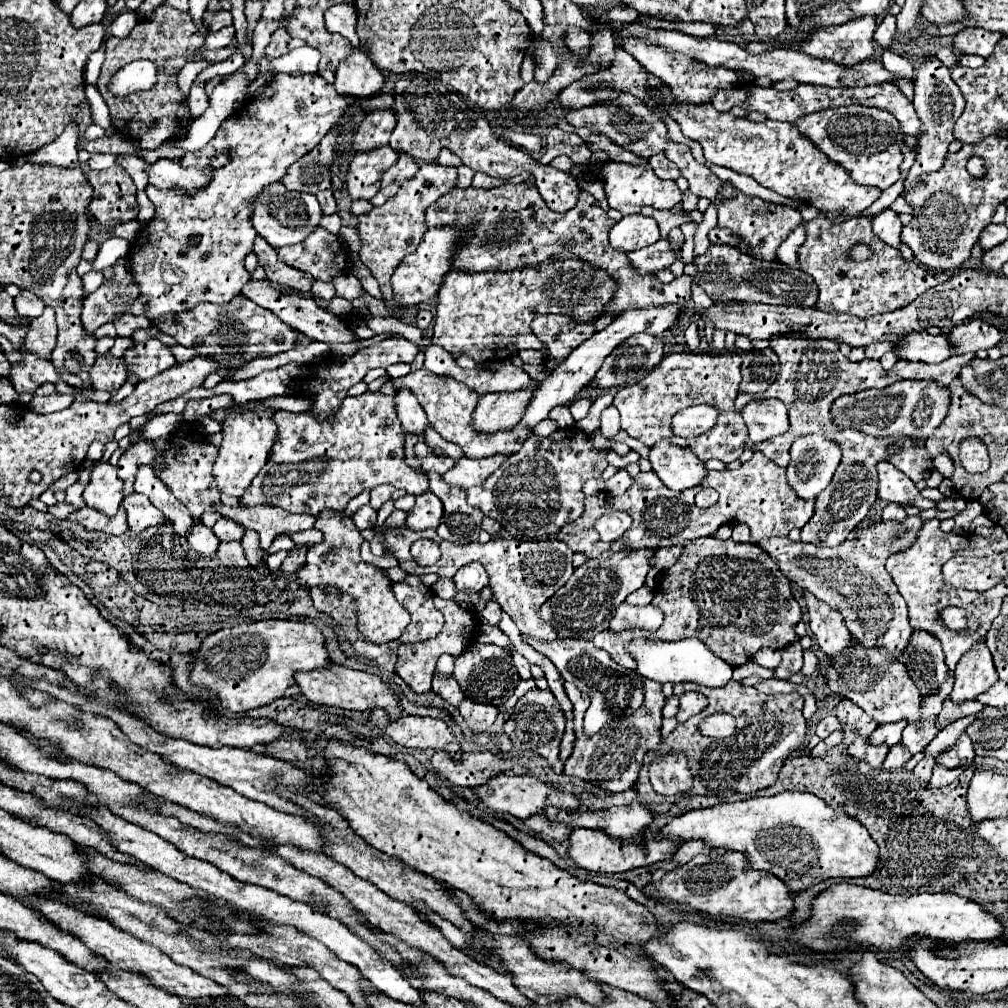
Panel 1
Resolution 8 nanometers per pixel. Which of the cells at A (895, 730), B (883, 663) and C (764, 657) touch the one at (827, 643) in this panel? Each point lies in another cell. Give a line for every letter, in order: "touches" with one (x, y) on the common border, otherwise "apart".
A: apart
B: touches (842, 652)
C: apart

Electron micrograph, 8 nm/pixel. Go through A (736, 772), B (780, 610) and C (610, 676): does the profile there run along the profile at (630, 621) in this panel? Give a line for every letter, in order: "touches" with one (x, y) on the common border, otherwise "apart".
A: apart
B: touches (663, 617)
C: apart

